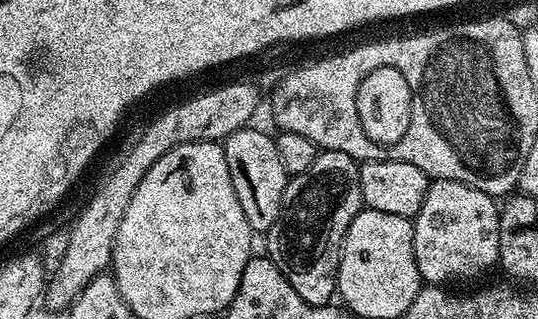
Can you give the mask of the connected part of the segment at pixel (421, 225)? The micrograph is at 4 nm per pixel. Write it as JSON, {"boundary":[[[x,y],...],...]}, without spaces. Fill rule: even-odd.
{"boundary":[[[432,180],[421,203],[421,211],[413,218],[414,258],[420,278],[429,285],[445,285],[457,279],[471,279],[498,264],[500,253],[499,210],[496,198],[477,191],[465,183]]]}

